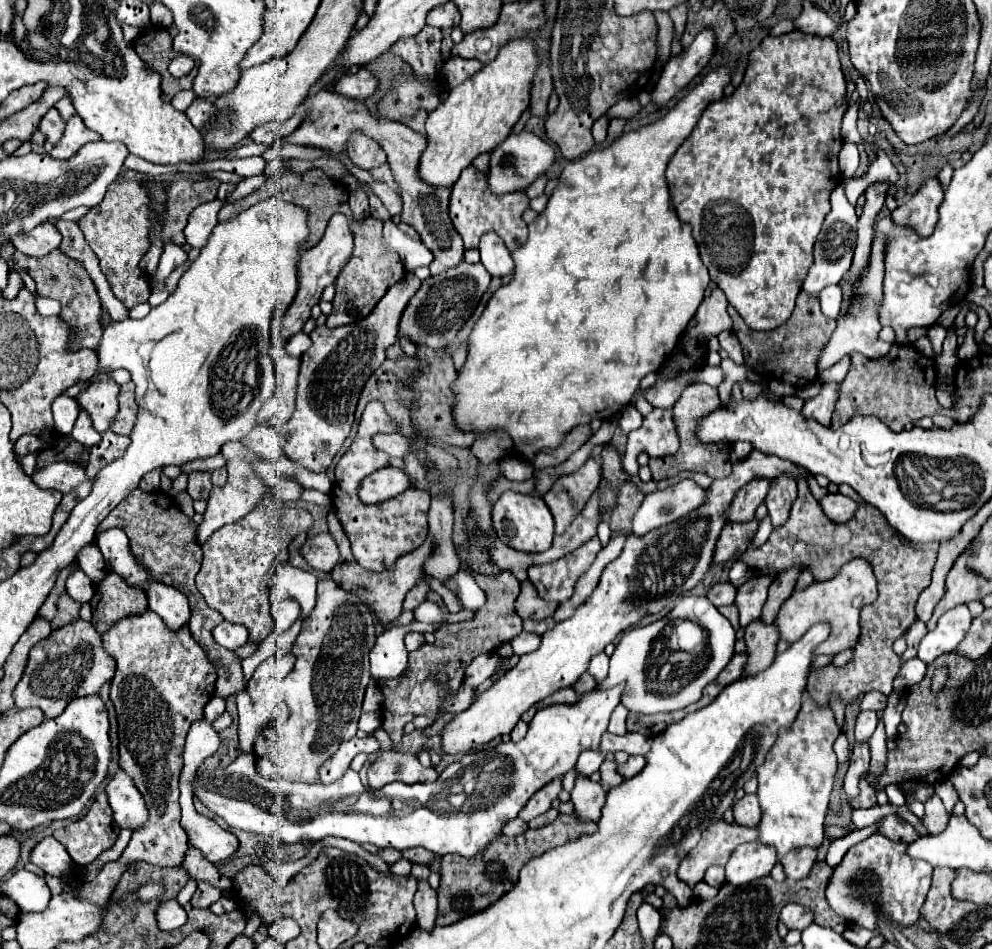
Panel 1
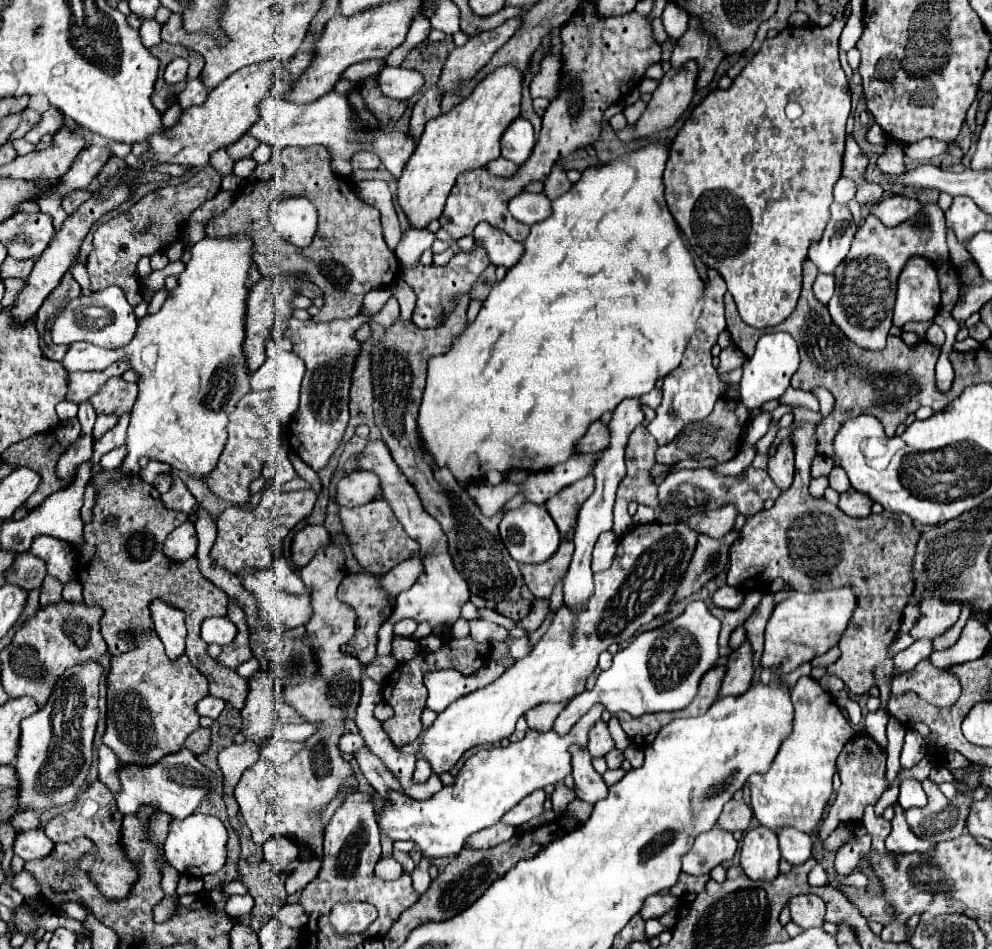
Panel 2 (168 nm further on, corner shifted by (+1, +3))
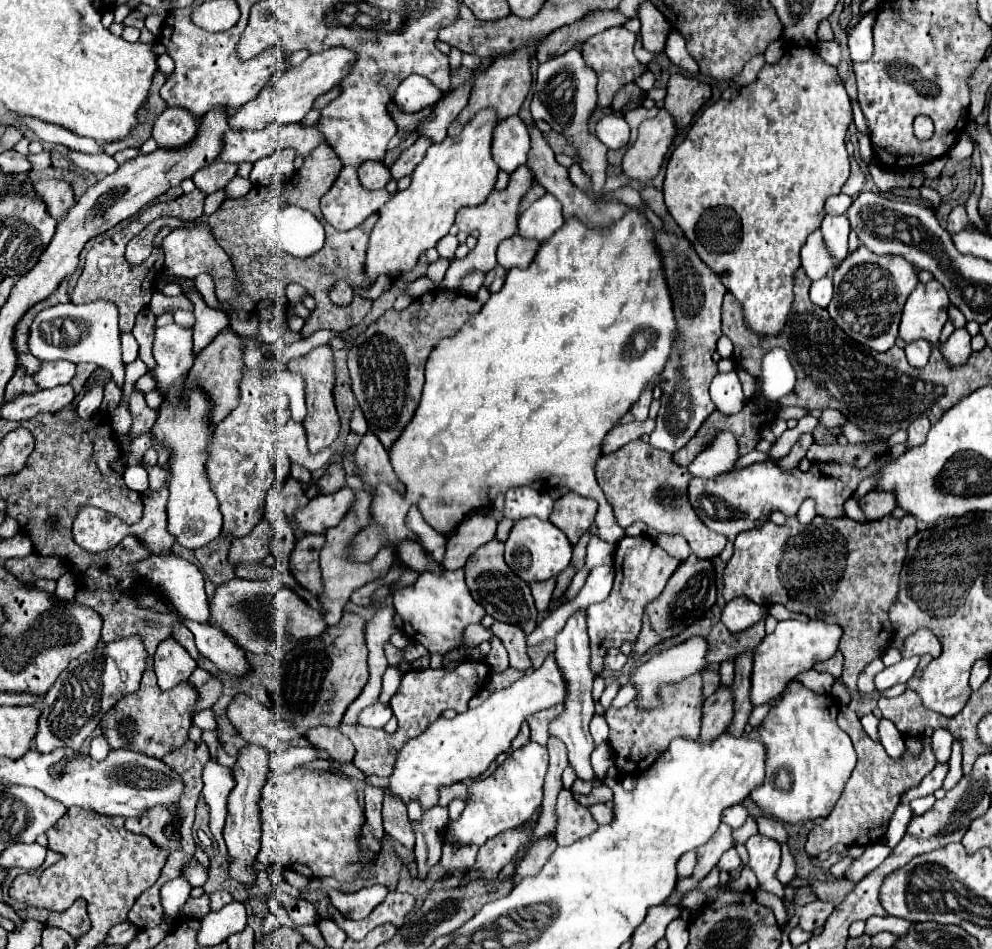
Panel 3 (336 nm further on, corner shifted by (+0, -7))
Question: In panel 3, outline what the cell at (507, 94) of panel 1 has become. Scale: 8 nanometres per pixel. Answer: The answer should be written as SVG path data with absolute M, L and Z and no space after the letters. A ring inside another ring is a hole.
M483 110L463 128L463 134L459 134L459 138L445 138L443 144L429 146L423 162L415 168L415 172L411 176L413 178L411 186L407 190L401 190L395 196L391 196L391 200L379 210L379 220L371 230L367 262L365 262L365 276L367 276L369 284L373 284L379 276L387 276L389 280L395 280L401 274L411 272L417 266L419 256L425 250L435 248L437 242L449 234L449 228L453 226L455 216L461 208L479 206L487 200L487 196L491 194L491 190L495 186L497 172L499 172L497 164L491 158L491 136L493 136L495 124L497 124L495 110Z

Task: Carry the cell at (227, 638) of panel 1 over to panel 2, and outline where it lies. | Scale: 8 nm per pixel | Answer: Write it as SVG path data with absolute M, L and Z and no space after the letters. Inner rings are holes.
M206 618L202 622L202 640L208 644L220 644L220 646L228 646L232 644L232 640L236 638L238 630L236 626L226 618Z

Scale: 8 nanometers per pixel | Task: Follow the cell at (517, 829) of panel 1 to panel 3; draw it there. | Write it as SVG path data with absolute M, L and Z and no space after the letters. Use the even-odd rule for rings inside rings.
M451 840L443 844L443 856L441 856L439 864L445 870L449 870L449 868L453 868L453 870L457 870L457 868L471 868L475 864L479 848L477 846L457 846L453 850L453 844L455 842L451 842Z

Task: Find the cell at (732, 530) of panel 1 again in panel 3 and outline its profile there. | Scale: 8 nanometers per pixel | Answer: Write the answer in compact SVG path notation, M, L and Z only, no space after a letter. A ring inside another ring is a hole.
M691 554L685 562L679 564L675 574L669 578L665 590L645 606L643 628L637 636L637 642L633 644L633 658L639 660L653 646L681 634L687 626L691 626L699 616L703 616L715 604L715 596L717 596L715 570L711 560L701 560Z

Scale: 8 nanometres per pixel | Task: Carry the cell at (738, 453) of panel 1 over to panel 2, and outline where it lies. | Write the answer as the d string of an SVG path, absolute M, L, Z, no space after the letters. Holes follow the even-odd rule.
M762 412L760 416L756 416L746 428L744 444L756 444L764 436L764 432L768 432L768 424L770 424L770 414Z

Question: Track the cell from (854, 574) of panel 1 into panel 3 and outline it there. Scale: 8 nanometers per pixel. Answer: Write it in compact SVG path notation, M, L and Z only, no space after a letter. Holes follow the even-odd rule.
M785 620L779 622L775 632L767 634L763 642L753 650L753 670L751 670L751 704L761 706L775 700L787 680L793 680L797 674L811 670L815 662L829 660L839 644L843 630L837 624L827 624L821 620Z

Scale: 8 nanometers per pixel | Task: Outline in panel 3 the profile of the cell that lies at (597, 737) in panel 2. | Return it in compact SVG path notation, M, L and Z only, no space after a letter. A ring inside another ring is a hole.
M595 714L591 720L591 736L593 736L595 744L607 742L607 732L609 732L609 728L607 728L605 718L601 714Z

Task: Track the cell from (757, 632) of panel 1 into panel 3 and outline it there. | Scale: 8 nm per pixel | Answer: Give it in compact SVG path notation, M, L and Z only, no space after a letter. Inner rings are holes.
M719 688L711 698L703 704L703 720L701 720L701 742L713 742L719 738L733 718L733 702L731 690Z

